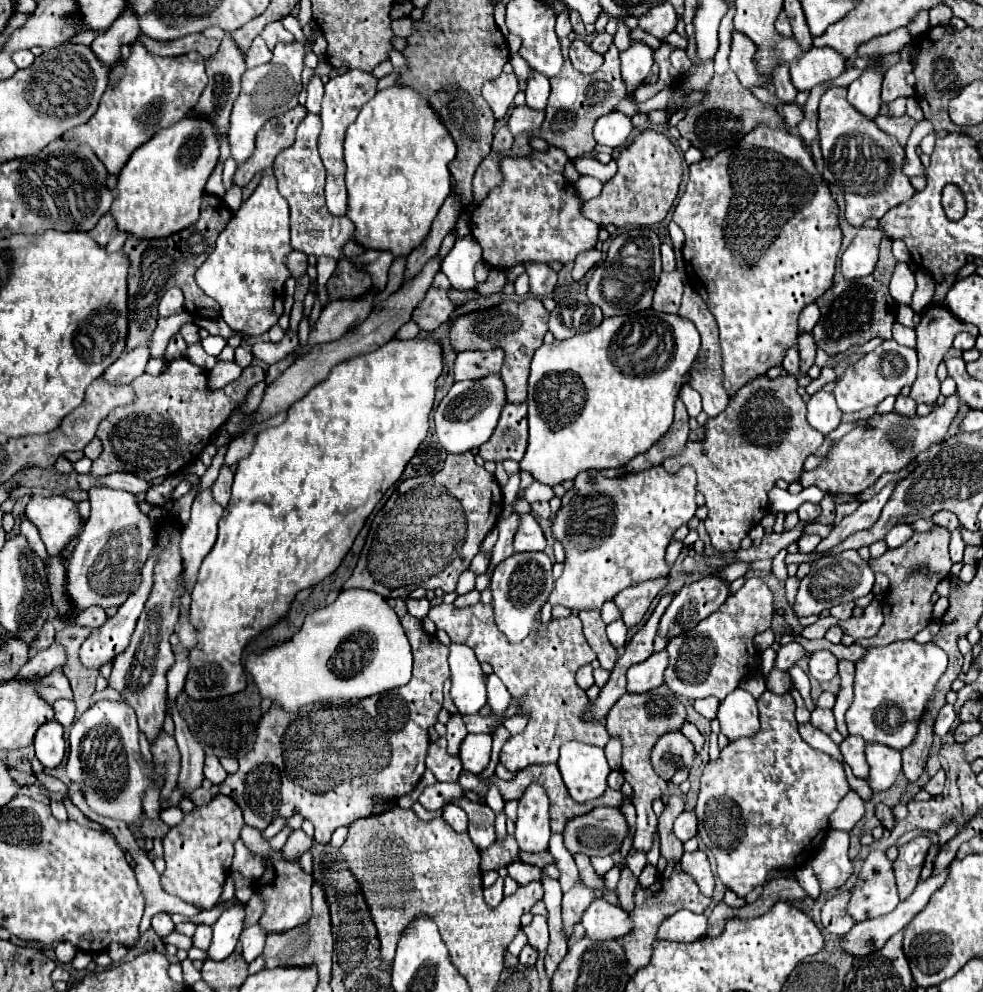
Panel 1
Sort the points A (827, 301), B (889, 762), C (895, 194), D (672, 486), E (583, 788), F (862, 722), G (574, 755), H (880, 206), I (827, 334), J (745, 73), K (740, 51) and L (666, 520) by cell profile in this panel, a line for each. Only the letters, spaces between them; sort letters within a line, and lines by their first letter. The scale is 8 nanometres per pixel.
A I
B
C H
D L
E G
F
J K

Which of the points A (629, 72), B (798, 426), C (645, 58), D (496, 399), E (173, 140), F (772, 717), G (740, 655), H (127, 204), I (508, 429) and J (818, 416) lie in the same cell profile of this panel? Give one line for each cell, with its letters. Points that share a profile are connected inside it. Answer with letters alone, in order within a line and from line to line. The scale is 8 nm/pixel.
A C
B
D
E H
F
G
I
J

